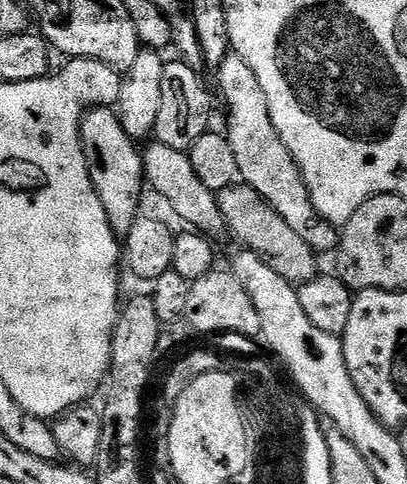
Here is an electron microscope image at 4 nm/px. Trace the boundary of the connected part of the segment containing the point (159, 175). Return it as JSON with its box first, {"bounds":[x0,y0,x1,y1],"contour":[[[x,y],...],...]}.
{"bounds":[141,141,227,240],"contour":[[[156,141],[150,142],[149,148],[144,148],[141,161],[145,166],[146,184],[158,195],[165,199],[165,203],[182,219],[185,223],[190,223],[194,232],[200,233],[210,240],[226,238],[227,228],[225,218],[217,204],[217,196],[195,173],[195,168],[191,165],[188,151],[171,149],[171,145],[163,145]]]}

